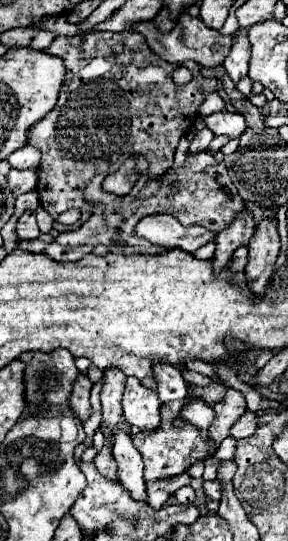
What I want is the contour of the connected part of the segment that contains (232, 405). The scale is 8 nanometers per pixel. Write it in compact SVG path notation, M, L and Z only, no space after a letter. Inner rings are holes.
M228 391L222 401L214 403L214 411L216 411L216 419L210 425L210 439L216 445L220 445L222 439L228 437L230 427L246 413L244 395L240 395L240 391Z

